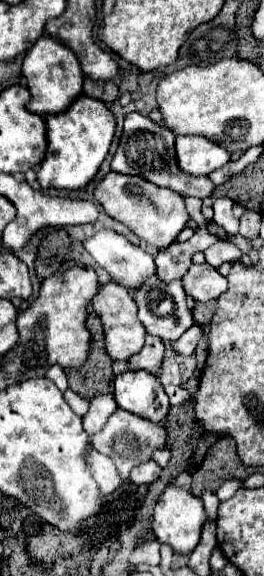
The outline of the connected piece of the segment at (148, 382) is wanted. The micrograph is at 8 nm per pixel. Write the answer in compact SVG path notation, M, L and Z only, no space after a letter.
M123 371L115 375L113 395L121 409L127 409L139 417L159 421L159 415L165 415L167 393L155 375L149 371Z

